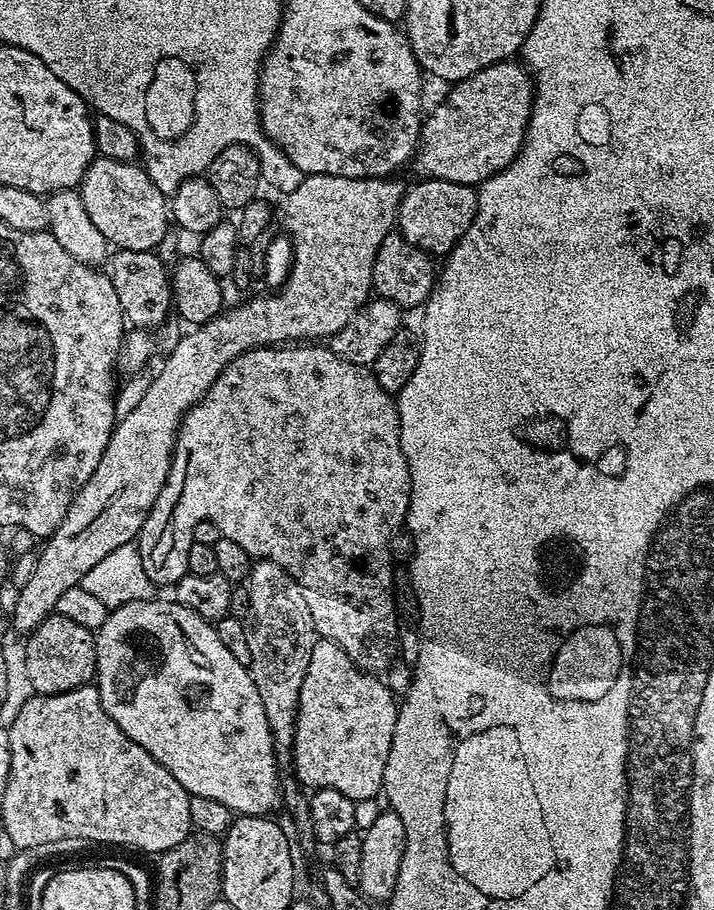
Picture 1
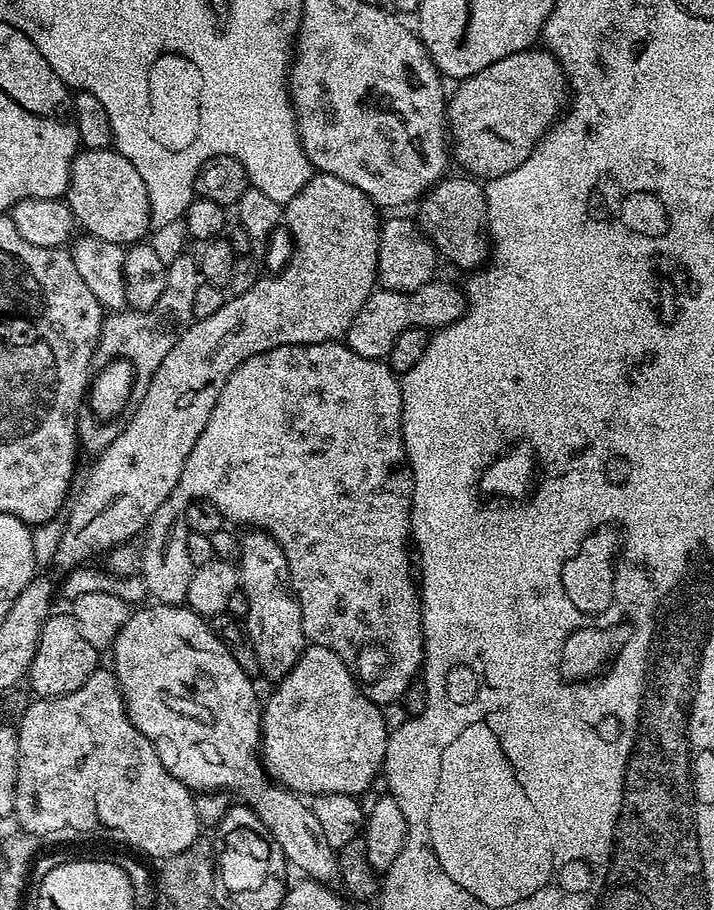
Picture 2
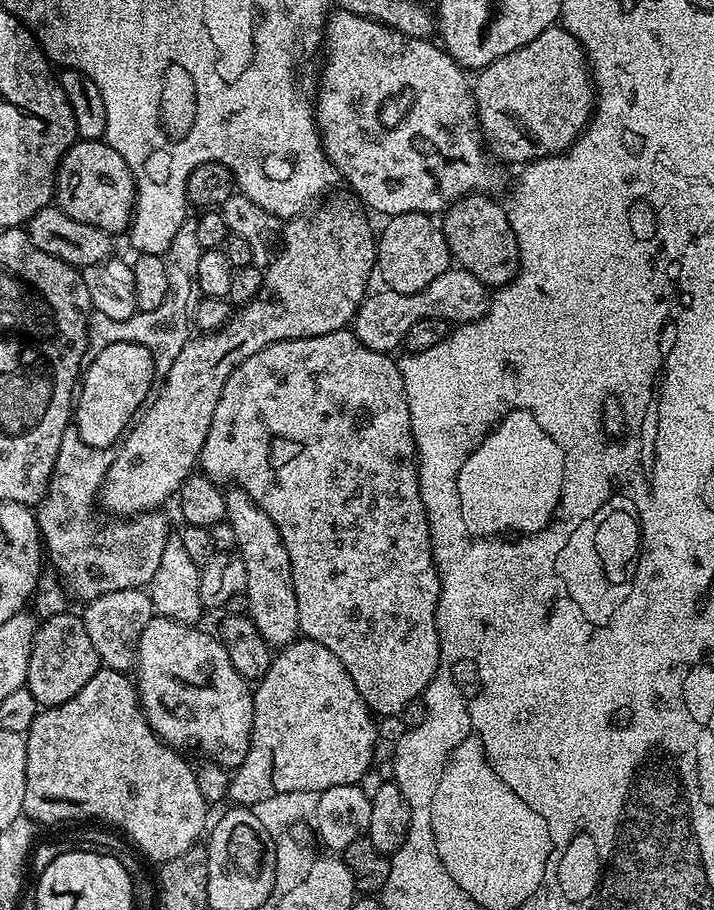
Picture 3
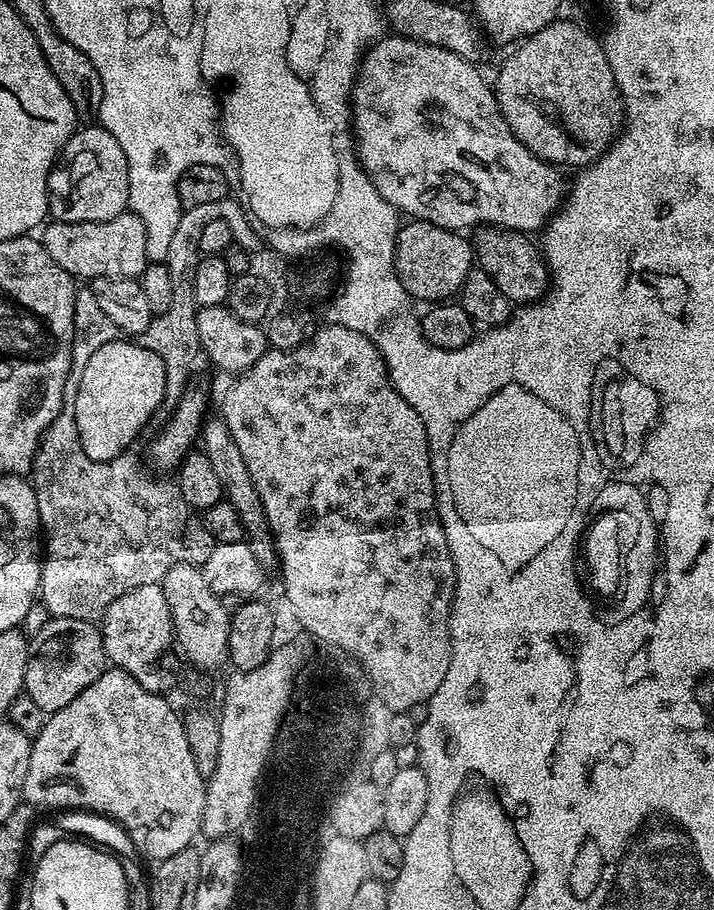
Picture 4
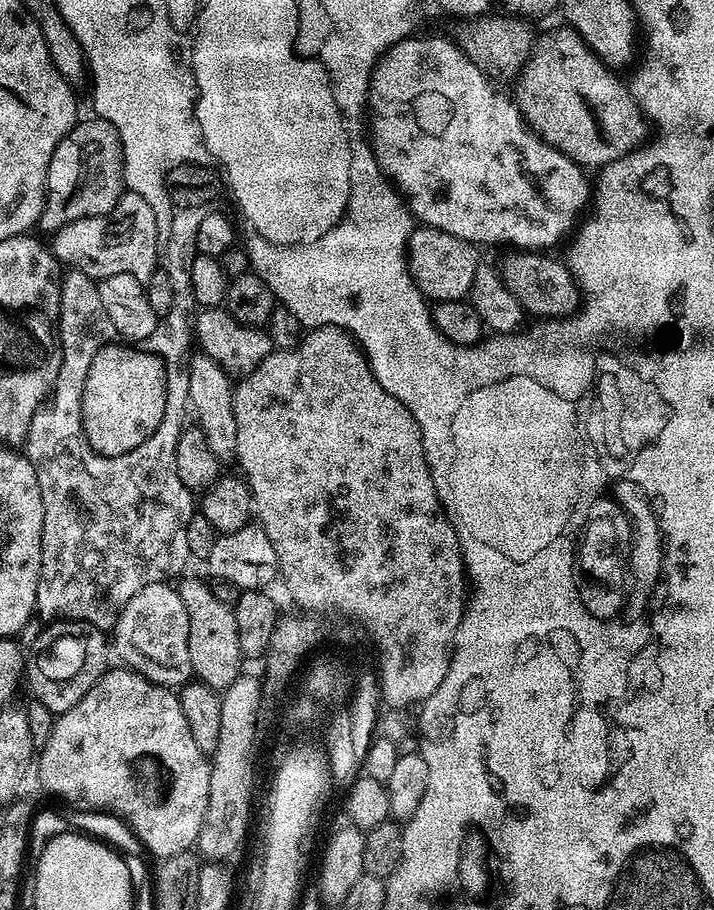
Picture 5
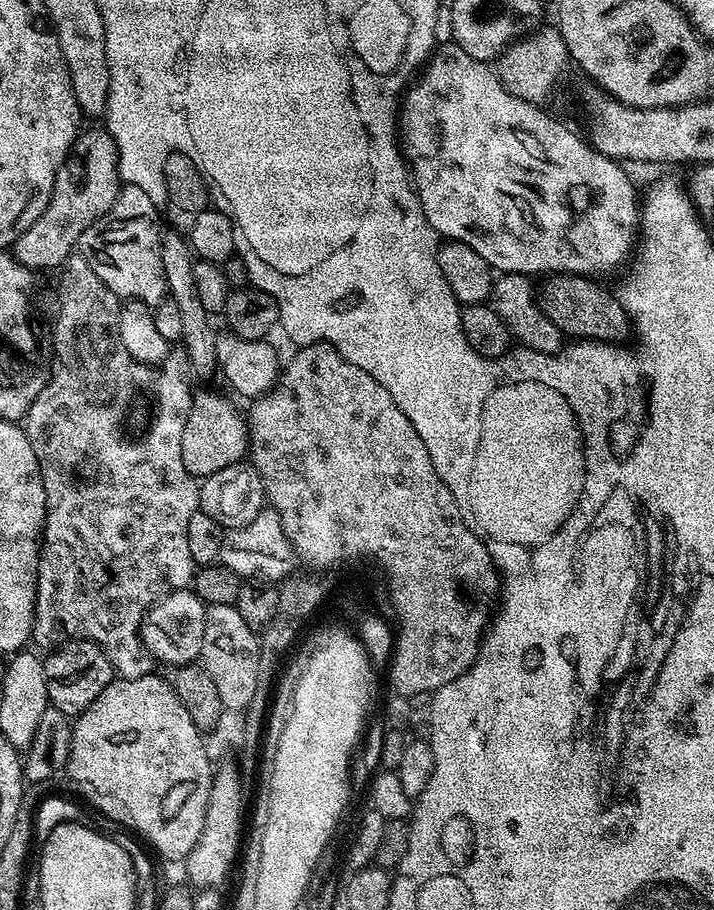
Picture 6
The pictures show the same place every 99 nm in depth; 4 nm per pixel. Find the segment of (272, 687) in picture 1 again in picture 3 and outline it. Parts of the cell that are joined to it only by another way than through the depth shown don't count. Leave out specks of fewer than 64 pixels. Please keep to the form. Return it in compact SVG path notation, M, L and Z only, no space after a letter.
M232 486L225 491L226 523L234 526L234 538L242 566L246 566L246 586L248 598L247 615L252 617L258 634L273 649L279 650L291 644L301 635L298 622L298 598L294 594L290 554L278 534L278 526L270 522L270 514L252 501L250 494Z

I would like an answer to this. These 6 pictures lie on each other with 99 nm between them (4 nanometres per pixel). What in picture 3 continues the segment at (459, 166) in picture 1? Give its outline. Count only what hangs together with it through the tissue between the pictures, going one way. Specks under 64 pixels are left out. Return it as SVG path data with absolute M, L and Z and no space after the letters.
M553 26L542 30L542 34L538 34L538 38L534 38L534 42L526 42L526 46L522 46L518 50L514 50L510 54L506 54L502 58L498 58L494 63L486 65L479 69L480 76L471 85L472 97L476 99L476 123L480 130L483 143L486 145L489 153L497 152L504 160L509 160L512 164L523 166L534 160L541 160L544 156L554 156L557 152L566 152L580 137L581 132L588 126L588 121L594 111L594 84L590 79L590 69L586 59L586 53L579 40L575 40L571 34L562 26Z

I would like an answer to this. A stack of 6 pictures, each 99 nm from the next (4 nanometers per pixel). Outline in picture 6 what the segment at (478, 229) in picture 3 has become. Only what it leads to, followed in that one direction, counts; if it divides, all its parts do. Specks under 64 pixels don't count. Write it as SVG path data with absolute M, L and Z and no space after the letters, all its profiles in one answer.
M552 274L543 281L544 292L539 293L538 299L542 310L558 326L558 330L564 333L565 337L582 340L599 340L601 342L624 342L629 334L630 321L626 310L621 306L611 291L607 292L604 288L599 288L597 281L584 276L565 276L563 274Z

